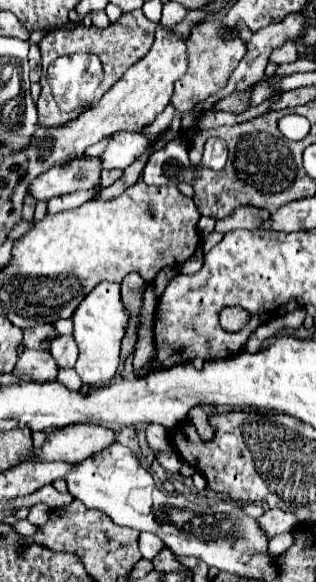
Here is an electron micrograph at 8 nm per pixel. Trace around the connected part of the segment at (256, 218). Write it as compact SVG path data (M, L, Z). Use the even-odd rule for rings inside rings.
M246 206L246 208L236 208L232 216L216 222L216 232L220 234L226 234L230 230L236 230L236 228L248 228L248 230L258 230L260 224L264 224L264 220L268 220L268 212L266 210L258 210L258 208L252 208L252 206Z

